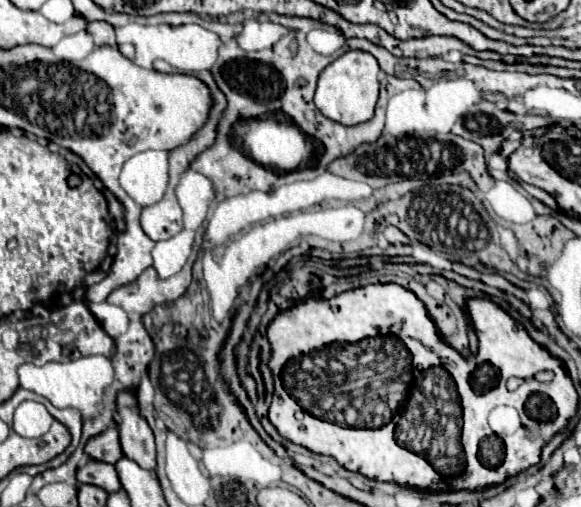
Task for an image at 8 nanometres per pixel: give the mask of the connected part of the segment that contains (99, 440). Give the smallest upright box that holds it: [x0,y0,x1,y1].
[86,427,122,463]

